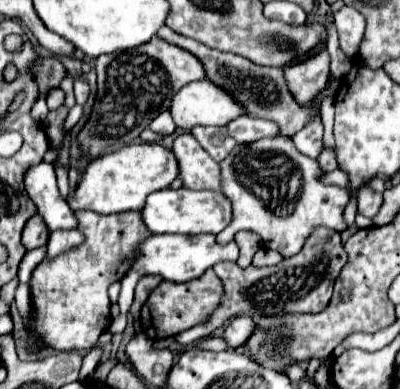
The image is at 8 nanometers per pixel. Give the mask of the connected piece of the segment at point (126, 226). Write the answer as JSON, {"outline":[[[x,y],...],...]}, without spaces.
{"outline":[[[76,211],[74,215],[78,219],[78,229],[84,229],[84,243],[54,259],[44,257],[30,279],[32,319],[28,331],[32,341],[26,349],[32,353],[42,349],[90,351],[112,323],[108,287],[124,277],[136,253],[136,245],[152,235],[136,211],[114,215]]]}

